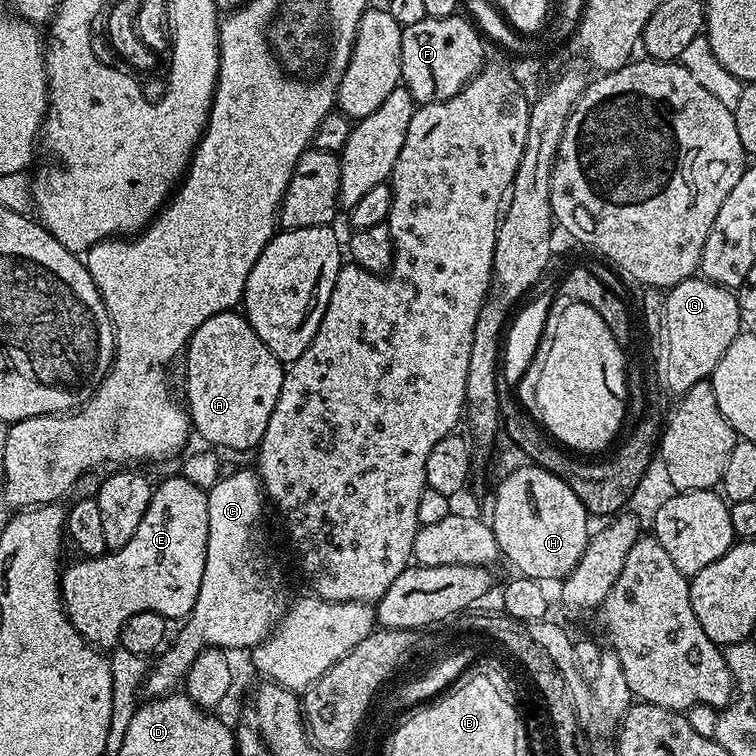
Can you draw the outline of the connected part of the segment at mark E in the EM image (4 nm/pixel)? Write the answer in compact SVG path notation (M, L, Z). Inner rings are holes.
M183 474L157 483L138 531L126 546L103 556L77 559L77 564L63 569L60 599L74 630L89 644L109 650L119 645L122 626L134 614L153 612L172 622L187 617L198 598L198 586L202 586L202 570L206 570L209 526L205 489Z

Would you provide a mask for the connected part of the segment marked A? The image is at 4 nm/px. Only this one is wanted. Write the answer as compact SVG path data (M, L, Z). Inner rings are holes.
M236 310L219 312L188 340L186 357L188 356L188 400L186 411L190 417L191 427L205 440L205 445L213 449L233 448L236 452L244 452L247 448L255 449L260 443L262 434L266 434L266 422L270 422L270 414L274 414L274 402L278 402L278 394L282 390L282 378L285 365L281 364L270 350L266 350L266 342L254 334L247 316Z

